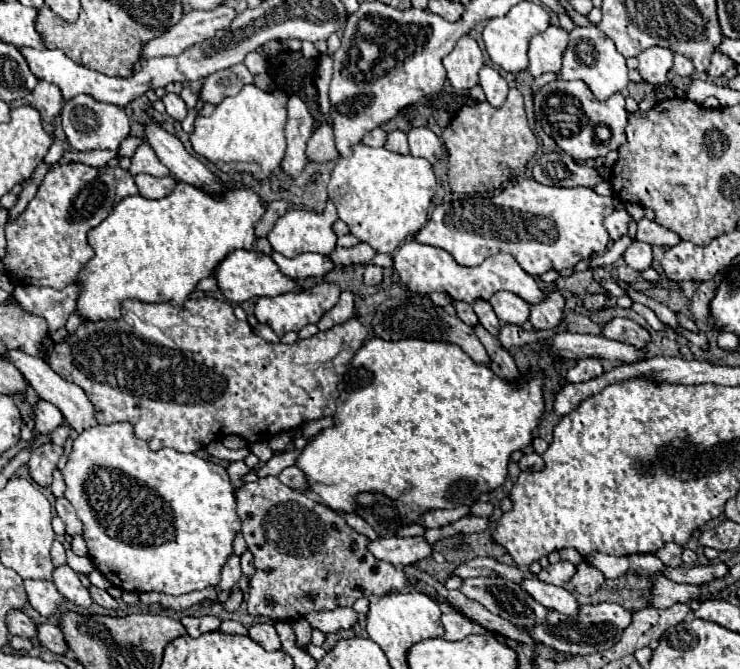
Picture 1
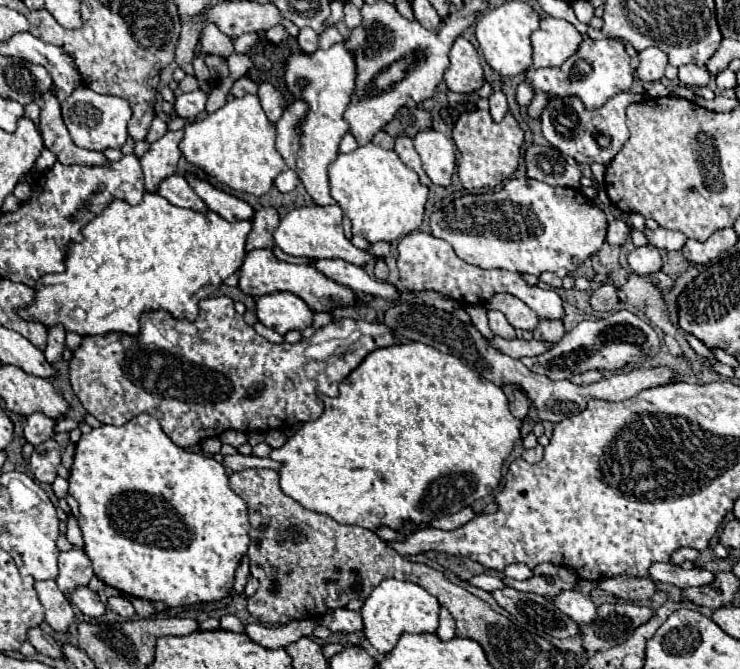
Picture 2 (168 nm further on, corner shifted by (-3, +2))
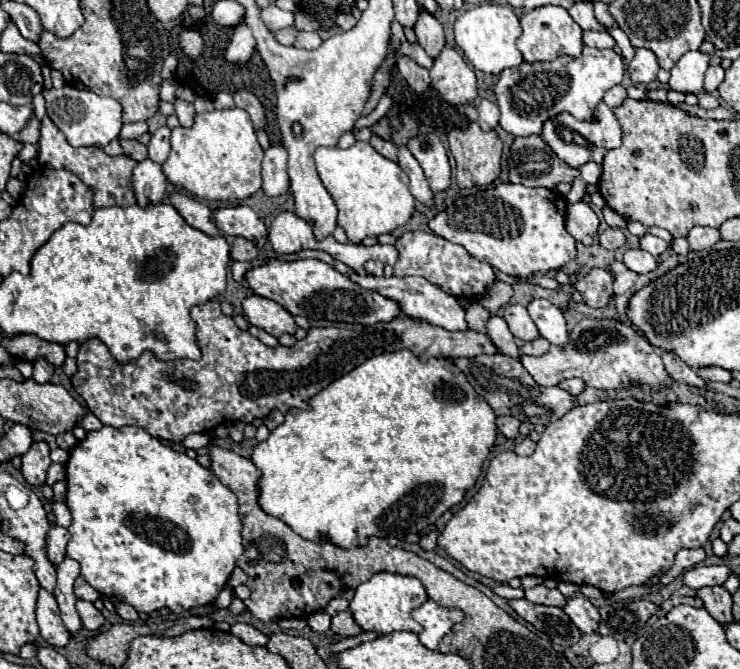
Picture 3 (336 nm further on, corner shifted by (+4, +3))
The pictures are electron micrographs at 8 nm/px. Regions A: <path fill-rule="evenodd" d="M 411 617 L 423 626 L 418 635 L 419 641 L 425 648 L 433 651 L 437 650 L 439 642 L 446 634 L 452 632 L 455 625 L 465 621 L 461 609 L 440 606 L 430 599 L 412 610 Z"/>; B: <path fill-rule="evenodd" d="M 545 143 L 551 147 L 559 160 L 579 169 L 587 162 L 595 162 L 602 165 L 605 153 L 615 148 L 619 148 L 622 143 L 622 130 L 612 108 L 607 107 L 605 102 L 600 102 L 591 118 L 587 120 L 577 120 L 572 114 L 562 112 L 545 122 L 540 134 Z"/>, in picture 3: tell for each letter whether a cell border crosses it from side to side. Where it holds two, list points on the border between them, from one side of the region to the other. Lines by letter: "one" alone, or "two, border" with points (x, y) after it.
A: one
B: one

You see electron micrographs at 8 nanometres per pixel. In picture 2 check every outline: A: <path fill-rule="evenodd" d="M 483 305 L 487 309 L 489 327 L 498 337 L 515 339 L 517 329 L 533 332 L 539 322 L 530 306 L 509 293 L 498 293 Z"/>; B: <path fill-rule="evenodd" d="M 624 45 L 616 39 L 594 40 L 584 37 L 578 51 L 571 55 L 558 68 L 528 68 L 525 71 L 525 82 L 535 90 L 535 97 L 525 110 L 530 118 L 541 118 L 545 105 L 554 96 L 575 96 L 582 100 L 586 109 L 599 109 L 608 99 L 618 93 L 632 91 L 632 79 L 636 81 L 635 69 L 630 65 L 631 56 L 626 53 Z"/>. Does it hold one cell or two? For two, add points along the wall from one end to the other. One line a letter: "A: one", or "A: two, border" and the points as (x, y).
A: two, border (487, 310), (499, 310), (515, 330)
B: one

